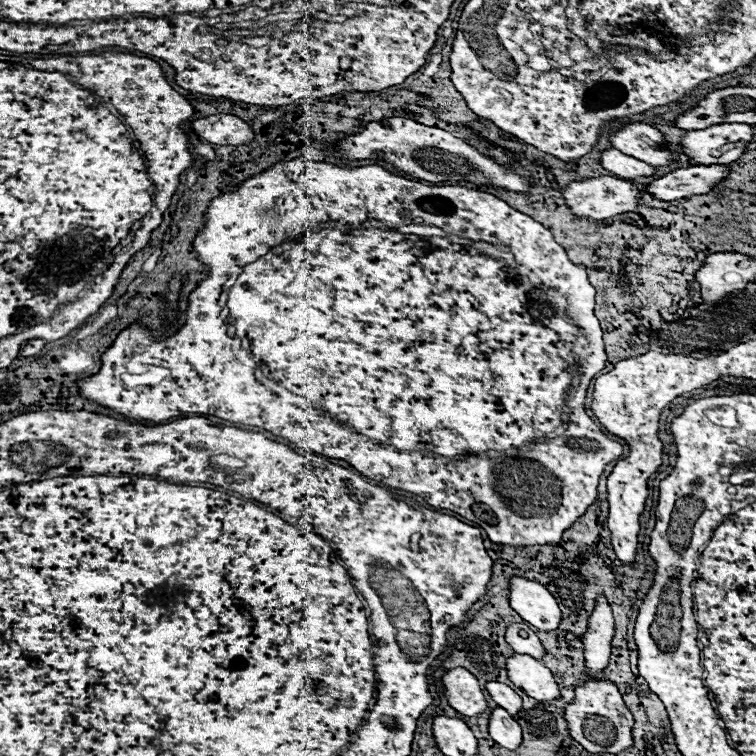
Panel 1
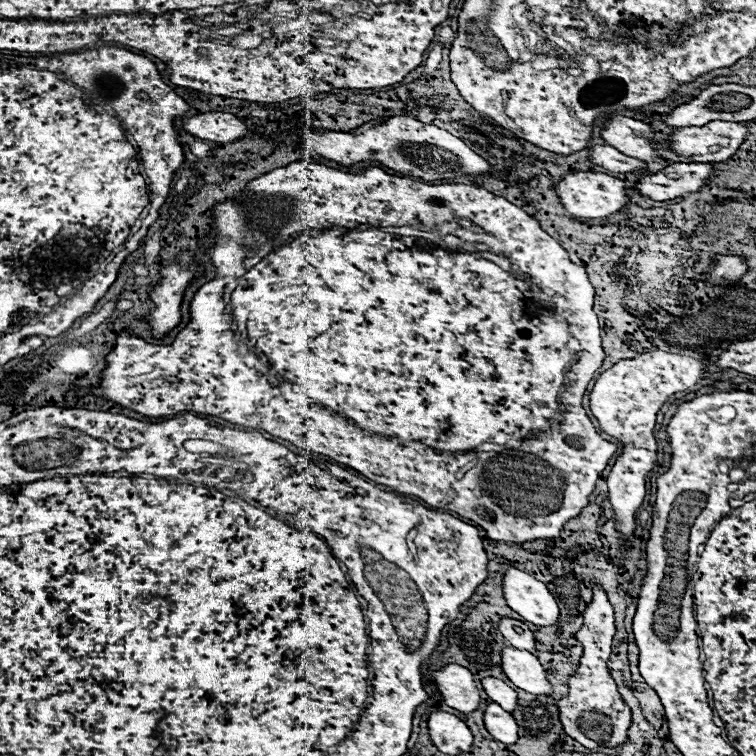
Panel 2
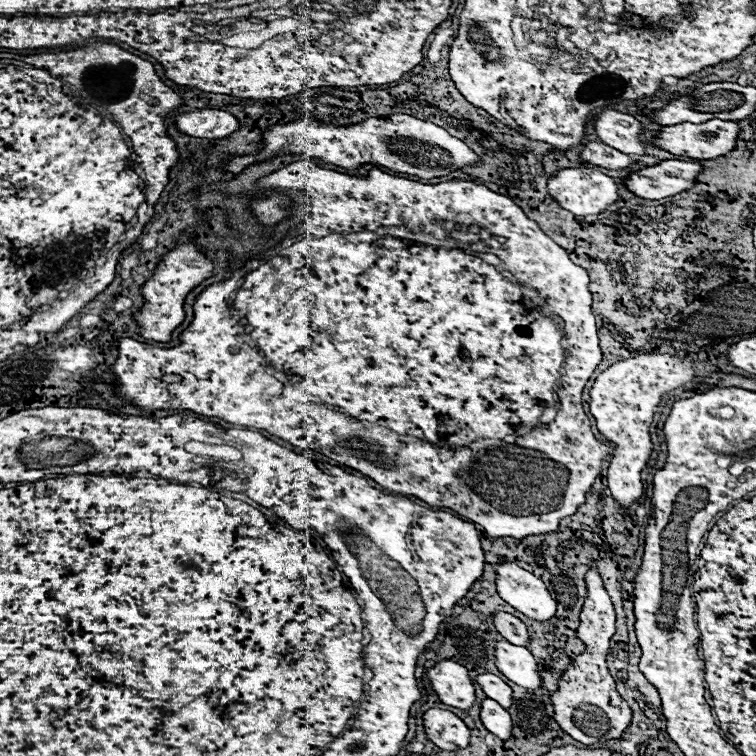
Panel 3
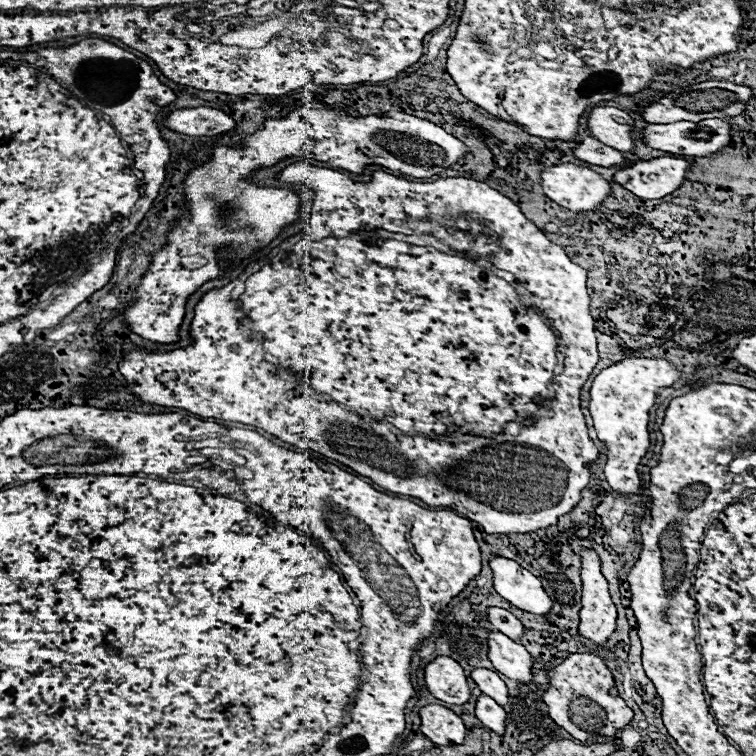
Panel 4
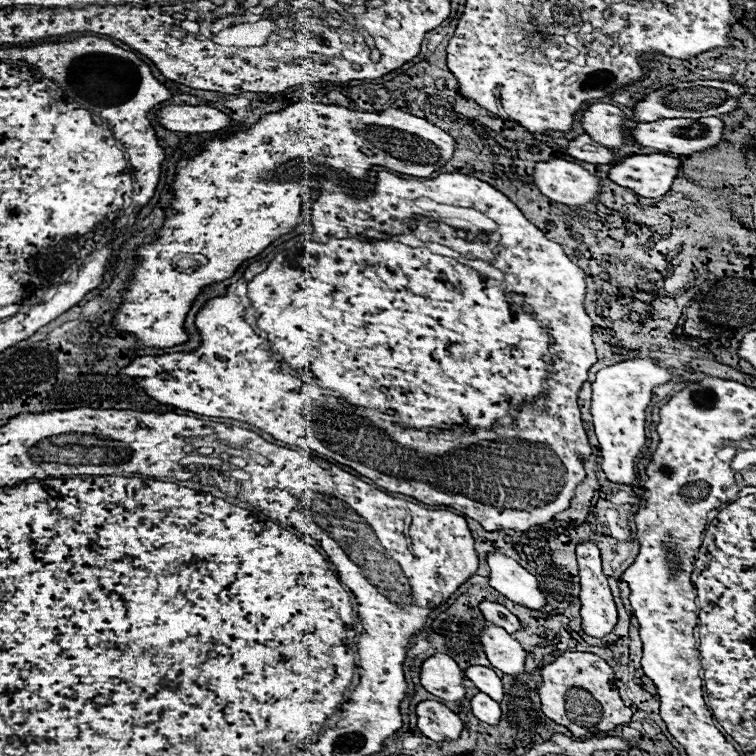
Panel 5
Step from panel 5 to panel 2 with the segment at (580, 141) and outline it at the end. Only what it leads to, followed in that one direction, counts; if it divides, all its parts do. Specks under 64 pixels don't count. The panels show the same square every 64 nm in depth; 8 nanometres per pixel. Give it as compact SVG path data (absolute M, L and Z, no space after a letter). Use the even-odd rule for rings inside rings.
M608 144L588 148L588 158L592 158L594 164L598 164L606 170L612 170L612 172L636 172L636 170L646 168L644 162L624 156L622 152L618 152L616 148L612 148Z

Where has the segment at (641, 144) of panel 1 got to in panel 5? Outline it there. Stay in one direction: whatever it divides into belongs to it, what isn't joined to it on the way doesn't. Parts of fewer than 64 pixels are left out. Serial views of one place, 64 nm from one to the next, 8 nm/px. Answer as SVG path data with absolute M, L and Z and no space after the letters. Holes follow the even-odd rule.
M596 102L588 110L582 112L580 122L582 122L584 132L592 140L596 140L608 148L618 148L624 144L622 120L624 120L624 114L620 108L616 108L612 104Z

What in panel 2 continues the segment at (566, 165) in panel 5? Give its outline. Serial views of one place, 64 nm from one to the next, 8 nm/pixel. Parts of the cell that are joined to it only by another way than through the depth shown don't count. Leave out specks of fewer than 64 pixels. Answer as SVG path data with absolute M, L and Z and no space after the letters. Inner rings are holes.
M570 172L566 174L556 186L554 192L558 194L562 206L574 216L574 218L606 218L608 214L620 212L626 202L626 182L612 178L608 174L600 174L600 172Z

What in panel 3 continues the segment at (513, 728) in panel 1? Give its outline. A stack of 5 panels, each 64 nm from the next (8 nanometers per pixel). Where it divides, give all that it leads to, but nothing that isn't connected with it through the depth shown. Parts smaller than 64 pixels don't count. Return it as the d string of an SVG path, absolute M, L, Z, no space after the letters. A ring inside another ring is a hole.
M488 698L482 700L480 720L500 740L508 740L510 738L510 730L512 730L510 714L504 708L500 708L500 704L496 704L494 700L488 700Z

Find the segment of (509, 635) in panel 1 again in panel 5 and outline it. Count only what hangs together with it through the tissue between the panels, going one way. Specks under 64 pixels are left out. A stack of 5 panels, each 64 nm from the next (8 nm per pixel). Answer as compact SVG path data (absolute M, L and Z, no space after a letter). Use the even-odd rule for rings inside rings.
M484 600L484 602L478 604L478 608L480 608L480 612L484 614L484 618L486 618L488 622L494 622L494 624L502 626L508 634L514 634L514 632L520 630L518 618L516 618L506 606L502 606L502 604L498 604L498 602L488 602L488 600Z

